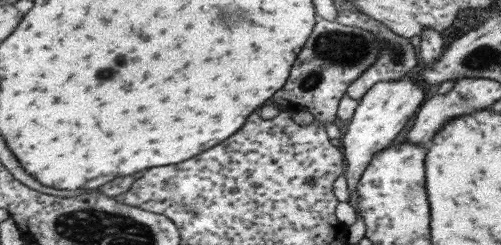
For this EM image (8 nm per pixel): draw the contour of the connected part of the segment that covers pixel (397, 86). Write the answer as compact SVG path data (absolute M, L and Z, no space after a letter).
M410 74L399 80L377 82L358 102L341 145L344 160L347 161L348 202L354 209L358 209L357 184L365 168L378 151L391 146L407 125L407 121L417 113L417 109L424 102L425 94L424 83L414 80Z

